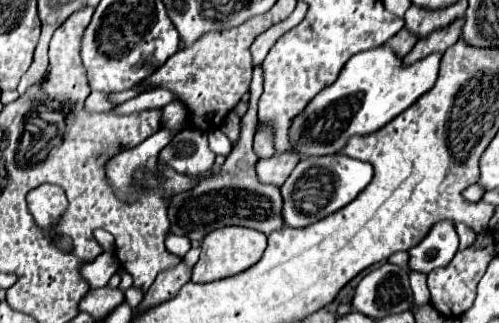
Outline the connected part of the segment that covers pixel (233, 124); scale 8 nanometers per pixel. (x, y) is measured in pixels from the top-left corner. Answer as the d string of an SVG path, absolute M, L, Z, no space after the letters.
M233 110L227 115L227 118L225 118L225 122L223 122L220 128L220 130L227 137L230 137L233 146L235 145L235 142L237 142L239 138L240 122L241 117L237 116L235 111Z

